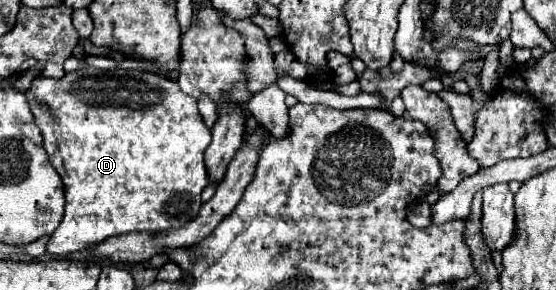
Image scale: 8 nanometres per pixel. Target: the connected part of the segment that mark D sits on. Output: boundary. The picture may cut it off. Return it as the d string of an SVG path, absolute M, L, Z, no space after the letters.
M79 67L79 71L65 73L65 77L61 77L61 79L49 79L49 77L35 79L25 95L27 95L31 111L35 115L35 123L41 129L43 147L49 155L51 165L57 169L59 177L63 179L65 197L67 197L65 217L47 241L47 253L63 255L63 253L81 251L81 249L87 249L91 245L97 245L97 243L105 241L107 237L123 235L123 233L131 233L131 231L155 231L155 233L159 233L159 231L165 231L165 229L171 229L171 227L181 227L187 221L197 217L199 207L201 207L201 191L207 185L207 169L205 169L205 163L203 163L203 153L205 153L207 145L211 143L211 131L201 121L197 101L193 97L185 95L179 89L175 79L169 79L169 77L161 79L159 75L145 73L139 81L135 81L135 79L129 77L129 71L123 71L123 73L119 73L119 71L107 71L107 73L99 71L97 75L81 75L81 67Z

